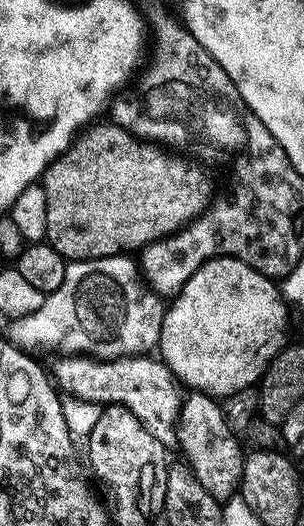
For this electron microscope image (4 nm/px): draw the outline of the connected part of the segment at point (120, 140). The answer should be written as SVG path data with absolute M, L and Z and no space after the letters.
M105 121L90 125L88 128L80 131L77 137L73 139L73 143L47 167L43 175L43 185L47 192L47 232L45 237L49 245L55 248L55 252L62 254L69 262L82 262L92 258L106 258L116 254L128 255L130 252L140 251L142 246L147 246L150 242L159 242L162 238L168 238L189 225L193 219L201 217L202 212L209 207L215 198L213 182L205 175L203 167L196 166L195 163L188 162L185 158L180 158L177 155L180 153L170 152L164 145L142 140L134 136L126 127L120 124Z

